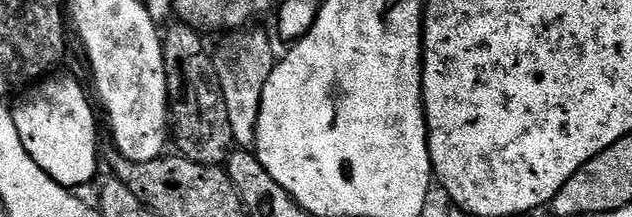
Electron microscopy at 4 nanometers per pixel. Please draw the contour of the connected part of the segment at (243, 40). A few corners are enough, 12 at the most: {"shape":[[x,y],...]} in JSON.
{"shape":[[259,29],[235,30],[214,53],[240,149],[257,138],[261,94],[277,55]]}

